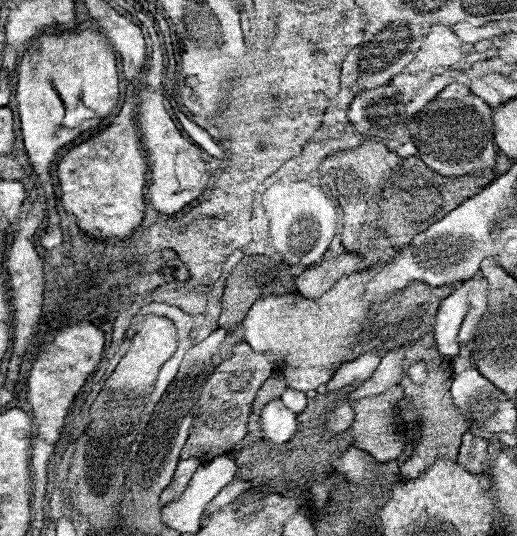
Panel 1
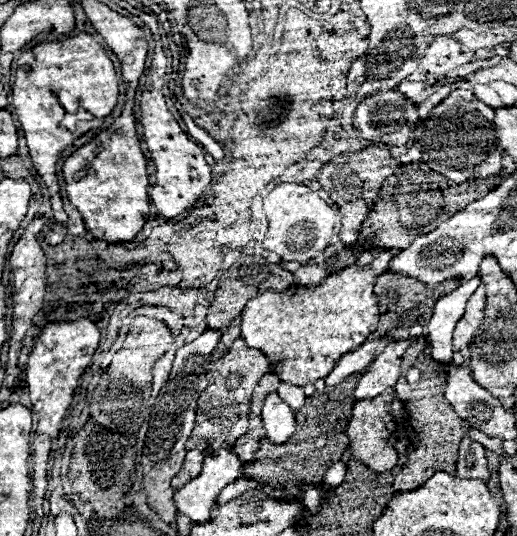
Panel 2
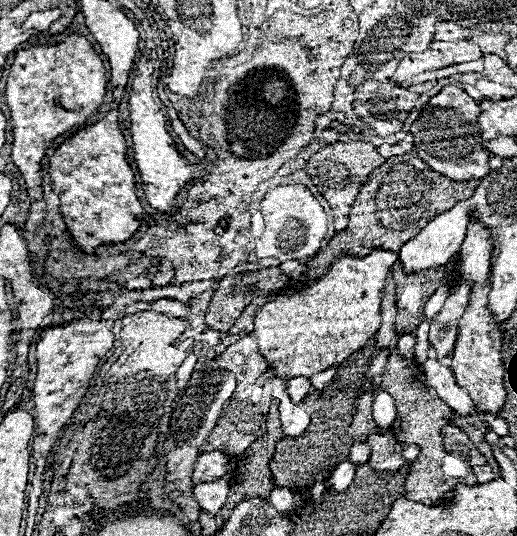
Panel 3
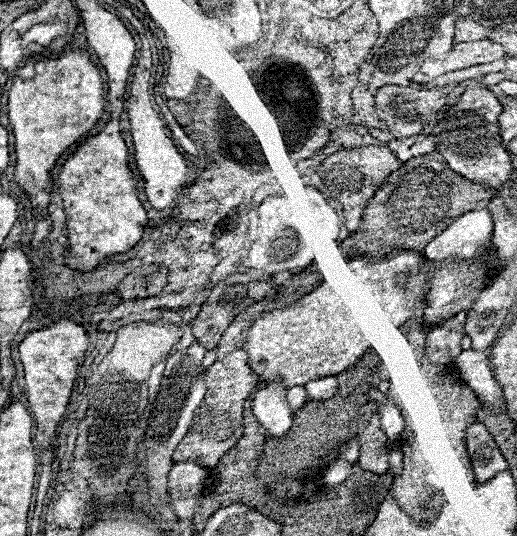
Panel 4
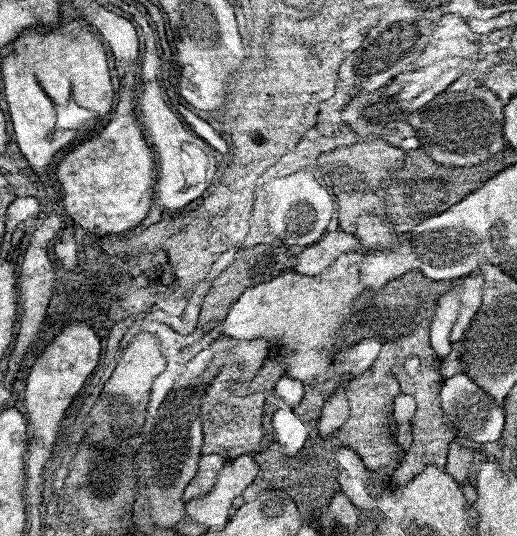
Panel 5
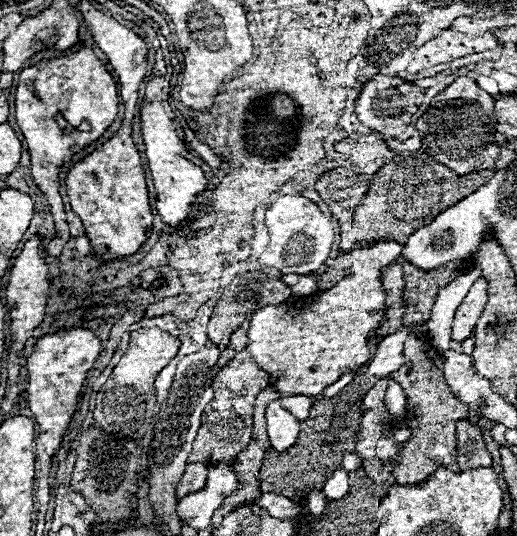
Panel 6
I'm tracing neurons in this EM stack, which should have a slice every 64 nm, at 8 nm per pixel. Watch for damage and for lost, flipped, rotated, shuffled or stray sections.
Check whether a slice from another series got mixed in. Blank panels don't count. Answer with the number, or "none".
none

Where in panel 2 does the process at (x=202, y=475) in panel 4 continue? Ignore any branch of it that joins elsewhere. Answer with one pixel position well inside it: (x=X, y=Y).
(x=193, y=464)

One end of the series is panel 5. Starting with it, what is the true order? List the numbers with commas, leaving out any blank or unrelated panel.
5, 1, 2, 6, 3, 4

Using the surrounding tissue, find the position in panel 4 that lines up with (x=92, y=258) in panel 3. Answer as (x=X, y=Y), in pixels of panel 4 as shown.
(x=93, y=271)

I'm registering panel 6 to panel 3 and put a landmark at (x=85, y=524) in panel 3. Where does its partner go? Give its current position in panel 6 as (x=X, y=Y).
(x=90, y=527)

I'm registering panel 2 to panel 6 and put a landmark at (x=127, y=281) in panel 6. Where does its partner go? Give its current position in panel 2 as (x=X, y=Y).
(x=126, y=270)

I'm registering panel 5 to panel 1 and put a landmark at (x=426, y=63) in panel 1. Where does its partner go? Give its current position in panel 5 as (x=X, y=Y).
(x=436, y=57)

